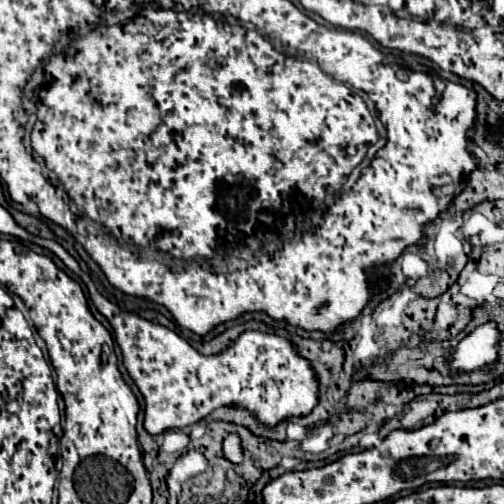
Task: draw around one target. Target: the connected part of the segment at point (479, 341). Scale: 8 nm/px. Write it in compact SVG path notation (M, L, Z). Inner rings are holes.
M493 320L477 326L465 338L459 340L449 358L451 374L465 374L481 370L499 360L499 342L503 340L503 332L497 328Z

